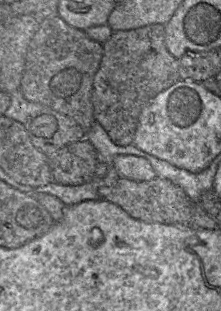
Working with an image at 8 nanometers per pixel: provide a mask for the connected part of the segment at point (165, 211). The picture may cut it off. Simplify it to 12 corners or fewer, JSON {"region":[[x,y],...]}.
{"region":[[119,178],[100,200],[146,223],[191,226],[192,201],[170,180]]}

